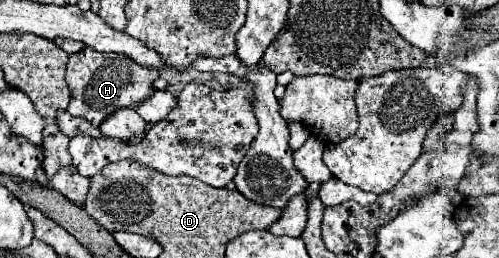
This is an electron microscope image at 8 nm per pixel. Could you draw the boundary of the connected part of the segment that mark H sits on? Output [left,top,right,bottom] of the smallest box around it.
[65,49,159,127]

